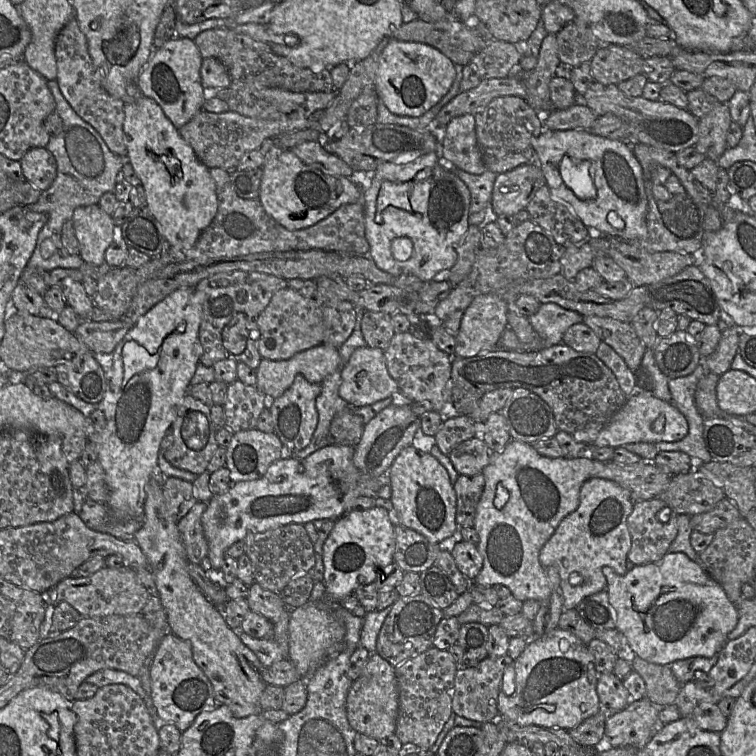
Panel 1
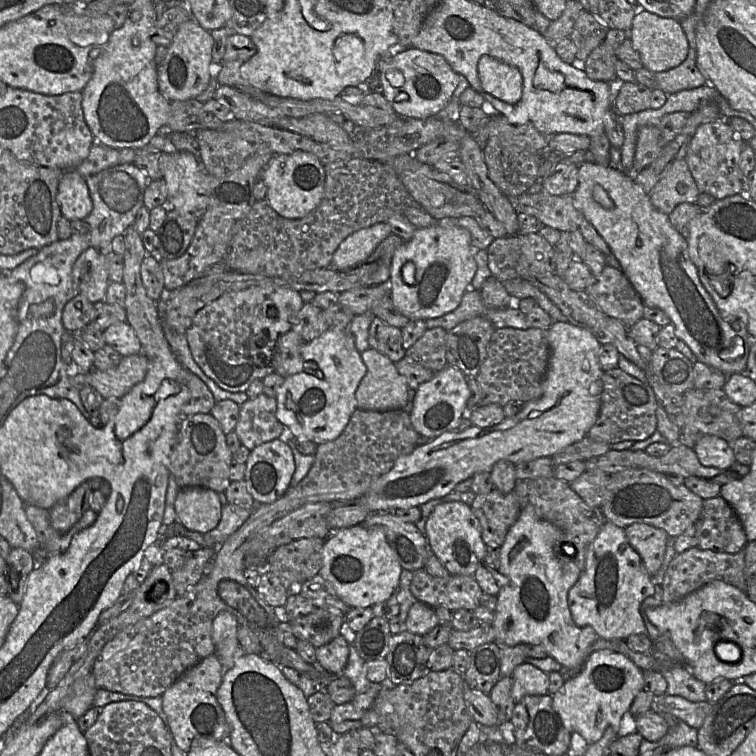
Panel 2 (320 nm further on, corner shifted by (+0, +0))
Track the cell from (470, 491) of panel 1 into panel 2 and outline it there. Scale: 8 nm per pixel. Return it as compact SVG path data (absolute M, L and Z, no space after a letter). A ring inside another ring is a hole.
M495 488L487 494L476 495L471 507L481 524L483 541L492 547L500 547L504 543L509 529L517 520L522 508L514 492L503 494Z

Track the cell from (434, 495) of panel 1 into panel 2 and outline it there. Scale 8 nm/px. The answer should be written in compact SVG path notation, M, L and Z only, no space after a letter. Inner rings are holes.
M457 500L436 505L427 518L425 531L430 550L451 575L474 575L484 560L487 545L482 539L481 524L470 505Z

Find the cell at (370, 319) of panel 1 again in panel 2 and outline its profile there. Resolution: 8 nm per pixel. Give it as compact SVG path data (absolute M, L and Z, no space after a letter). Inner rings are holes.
M378 316L373 317L370 326L369 344L394 363L407 355L403 346L402 328L392 326Z

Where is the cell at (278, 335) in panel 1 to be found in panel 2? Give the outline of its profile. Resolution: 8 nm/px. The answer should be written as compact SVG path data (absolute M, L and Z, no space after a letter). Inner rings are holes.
M293 328L278 338L274 351L274 367L279 375L285 378L305 370L300 353L300 346L304 343Z

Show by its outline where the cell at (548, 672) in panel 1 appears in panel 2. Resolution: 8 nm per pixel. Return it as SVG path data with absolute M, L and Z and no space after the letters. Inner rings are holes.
M607 649L592 651L577 675L552 695L553 708L567 730L579 733L587 744L592 744L608 727L618 732L623 715L643 685L643 671L627 657Z

